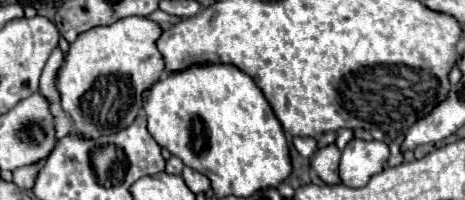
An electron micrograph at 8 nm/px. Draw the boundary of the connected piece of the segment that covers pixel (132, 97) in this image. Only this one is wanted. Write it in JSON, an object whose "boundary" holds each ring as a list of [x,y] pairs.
{"boundary":[[[140,16],[122,18],[110,26],[94,26],[78,34],[64,56],[56,80],[62,110],[74,122],[74,134],[94,140],[104,134],[116,134],[134,122],[142,108],[142,94],[166,74],[156,48],[158,38],[160,26]]]}

